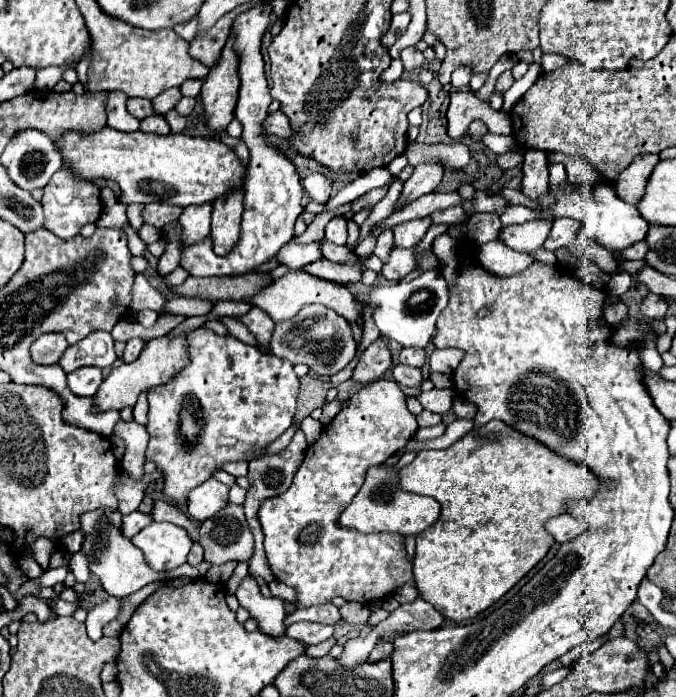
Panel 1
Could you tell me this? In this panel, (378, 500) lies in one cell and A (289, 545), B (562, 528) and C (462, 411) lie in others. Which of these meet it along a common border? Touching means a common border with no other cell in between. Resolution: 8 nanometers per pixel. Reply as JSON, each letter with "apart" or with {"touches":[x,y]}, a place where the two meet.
{"A":{"touches":[352,500]},"B":"apart","C":"apart"}

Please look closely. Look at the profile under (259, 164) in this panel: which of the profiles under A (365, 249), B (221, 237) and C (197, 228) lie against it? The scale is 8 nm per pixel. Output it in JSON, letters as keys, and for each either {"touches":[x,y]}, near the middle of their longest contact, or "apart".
{"A":"apart","B":{"touches":[239,231]},"C":{"touches":[196,243]}}

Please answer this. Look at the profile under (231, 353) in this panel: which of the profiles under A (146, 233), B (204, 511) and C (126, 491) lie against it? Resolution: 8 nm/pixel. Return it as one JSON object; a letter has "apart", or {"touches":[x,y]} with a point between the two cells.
{"A":"apart","B":{"touches":[195,487]},"C":{"touches":[161,472]}}

